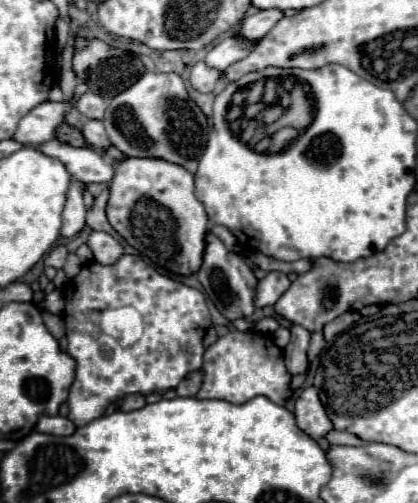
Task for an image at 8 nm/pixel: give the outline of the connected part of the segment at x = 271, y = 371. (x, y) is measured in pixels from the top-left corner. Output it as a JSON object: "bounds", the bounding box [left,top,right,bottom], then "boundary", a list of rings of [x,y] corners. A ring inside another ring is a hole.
{"bounds":[197,331,291,405],"boundary":[[[231,331],[219,337],[207,351],[203,359],[203,385],[197,393],[199,399],[221,399],[233,405],[247,403],[253,397],[267,397],[273,403],[285,403],[291,397],[289,381],[291,375],[281,359],[281,349],[273,343],[271,335],[257,331]]]}

